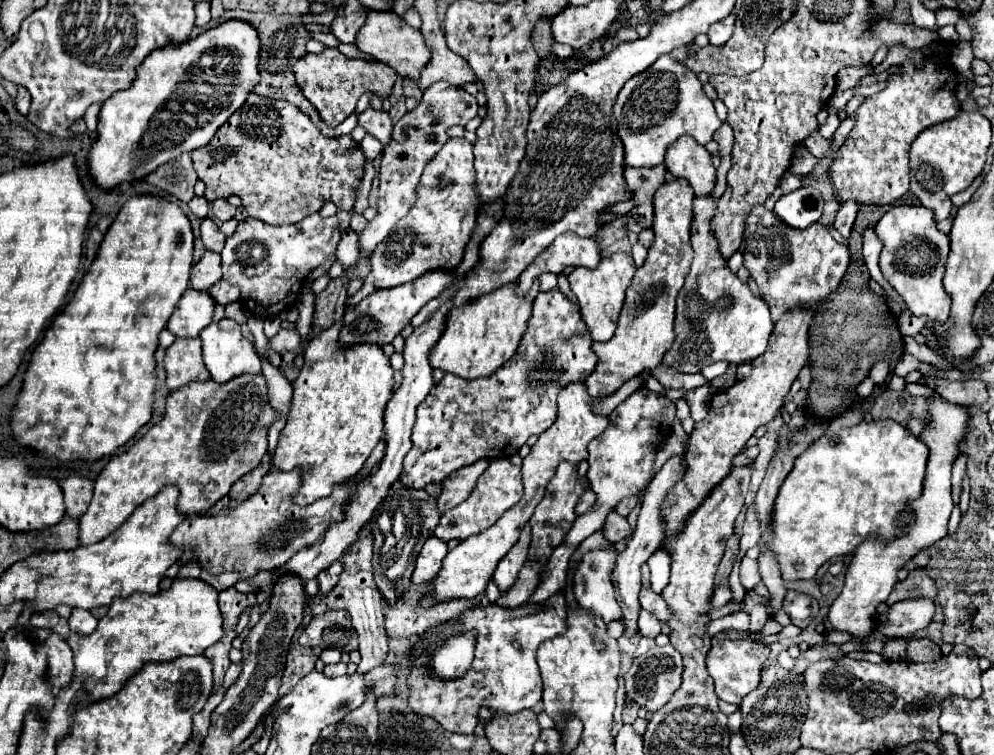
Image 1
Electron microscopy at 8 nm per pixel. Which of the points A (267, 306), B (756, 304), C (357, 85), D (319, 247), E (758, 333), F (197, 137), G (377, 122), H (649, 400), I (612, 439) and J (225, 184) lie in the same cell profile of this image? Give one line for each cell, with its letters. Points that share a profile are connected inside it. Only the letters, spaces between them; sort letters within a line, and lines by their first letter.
A D
B E
C
F
G
H I
J

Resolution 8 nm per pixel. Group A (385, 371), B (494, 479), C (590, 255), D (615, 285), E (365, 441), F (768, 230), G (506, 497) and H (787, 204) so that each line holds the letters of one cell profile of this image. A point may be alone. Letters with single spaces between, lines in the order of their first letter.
A E
B G
C
D
F
H

